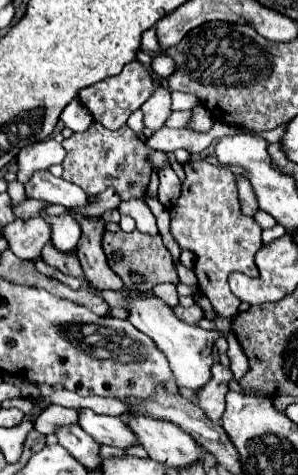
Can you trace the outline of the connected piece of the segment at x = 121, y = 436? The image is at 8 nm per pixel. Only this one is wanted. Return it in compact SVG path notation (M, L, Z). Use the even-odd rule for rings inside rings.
M89 408L79 410L79 426L99 444L109 444L117 448L127 448L131 444L137 444L133 432L127 428L127 424L117 416L99 416Z

